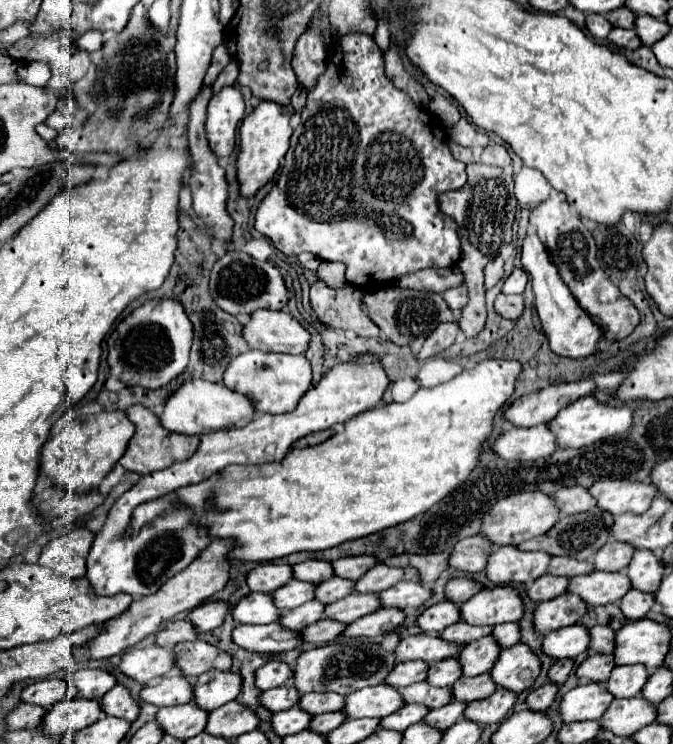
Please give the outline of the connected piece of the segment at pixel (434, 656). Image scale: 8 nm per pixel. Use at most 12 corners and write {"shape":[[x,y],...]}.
{"shape":[[430,634],[406,636],[394,650],[398,662],[428,664],[456,656],[464,646]]}

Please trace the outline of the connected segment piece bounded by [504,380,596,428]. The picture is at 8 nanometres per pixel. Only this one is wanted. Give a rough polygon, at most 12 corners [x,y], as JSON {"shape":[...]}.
{"shape":[[596,384],[548,386],[510,404],[504,418],[520,428],[552,420]]}

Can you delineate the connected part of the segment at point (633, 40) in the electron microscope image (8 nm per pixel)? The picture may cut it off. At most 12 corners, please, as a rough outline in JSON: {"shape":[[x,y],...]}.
{"shape":[[614,28],[608,34],[616,46],[636,50],[642,44],[636,30]]}

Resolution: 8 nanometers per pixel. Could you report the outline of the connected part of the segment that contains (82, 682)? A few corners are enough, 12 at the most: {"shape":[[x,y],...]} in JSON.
{"shape":[[78,670],[68,682],[82,698],[102,698],[116,676],[106,670]]}

